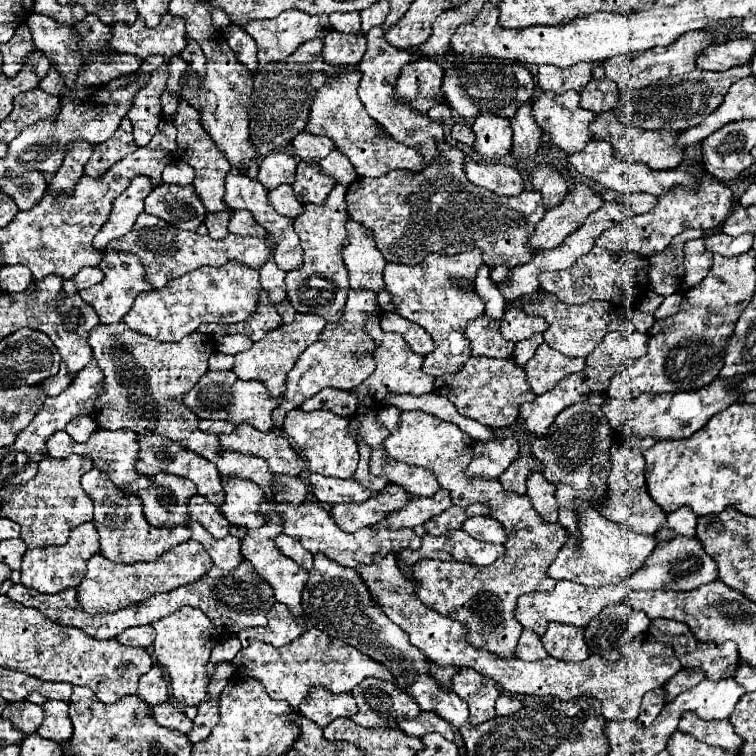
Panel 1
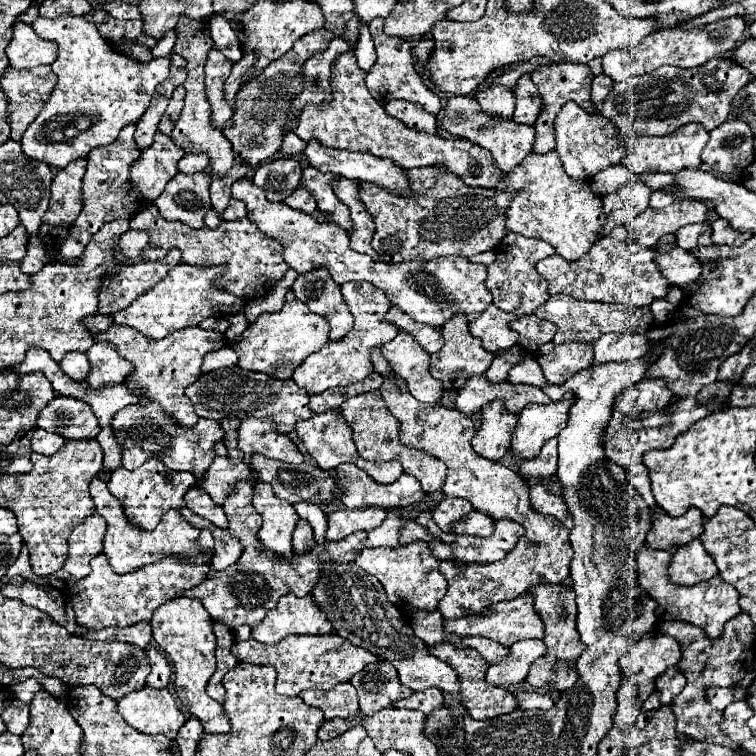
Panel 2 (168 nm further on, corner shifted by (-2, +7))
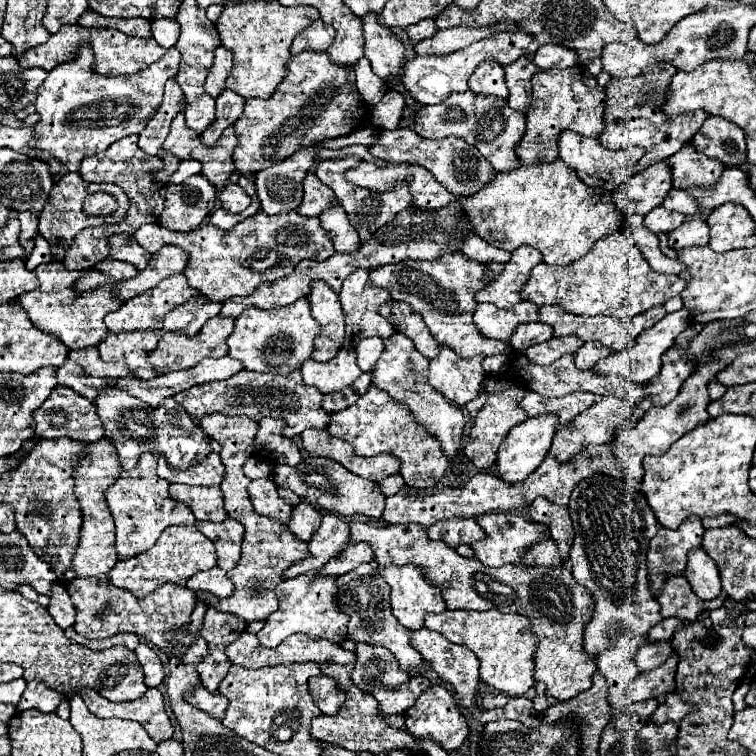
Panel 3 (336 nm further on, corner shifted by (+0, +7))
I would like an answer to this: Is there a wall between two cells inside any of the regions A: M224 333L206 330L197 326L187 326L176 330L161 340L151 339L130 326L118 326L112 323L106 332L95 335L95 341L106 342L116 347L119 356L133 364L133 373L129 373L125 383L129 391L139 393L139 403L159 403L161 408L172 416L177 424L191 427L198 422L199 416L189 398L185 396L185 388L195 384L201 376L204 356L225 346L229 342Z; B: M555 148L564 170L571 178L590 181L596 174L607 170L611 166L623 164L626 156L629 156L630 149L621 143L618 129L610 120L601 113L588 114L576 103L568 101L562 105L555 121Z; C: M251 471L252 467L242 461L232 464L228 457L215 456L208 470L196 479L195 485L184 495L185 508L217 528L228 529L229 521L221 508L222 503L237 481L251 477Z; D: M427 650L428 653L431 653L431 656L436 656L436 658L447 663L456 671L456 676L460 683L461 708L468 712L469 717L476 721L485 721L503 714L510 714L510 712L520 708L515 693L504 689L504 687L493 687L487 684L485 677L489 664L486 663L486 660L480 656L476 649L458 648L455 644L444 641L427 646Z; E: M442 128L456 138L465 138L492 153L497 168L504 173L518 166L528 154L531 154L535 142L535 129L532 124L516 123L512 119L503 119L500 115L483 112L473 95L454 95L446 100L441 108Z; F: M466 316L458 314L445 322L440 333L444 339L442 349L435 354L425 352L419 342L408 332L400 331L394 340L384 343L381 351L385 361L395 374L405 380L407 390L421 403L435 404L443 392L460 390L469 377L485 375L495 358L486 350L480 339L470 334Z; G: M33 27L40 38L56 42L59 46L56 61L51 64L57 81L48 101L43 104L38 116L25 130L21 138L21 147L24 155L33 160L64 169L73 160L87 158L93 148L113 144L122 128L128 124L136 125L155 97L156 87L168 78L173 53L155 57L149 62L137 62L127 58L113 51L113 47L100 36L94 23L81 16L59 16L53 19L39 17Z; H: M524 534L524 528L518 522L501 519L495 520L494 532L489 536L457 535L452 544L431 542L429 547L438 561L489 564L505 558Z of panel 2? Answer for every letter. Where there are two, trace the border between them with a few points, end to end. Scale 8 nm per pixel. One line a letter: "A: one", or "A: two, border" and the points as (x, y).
A: one
B: one
C: two, border (194, 485), (203, 489), (221, 506)
D: one
E: one
F: two, border (431, 354), (428, 364), (429, 372), (440, 382), (444, 391)
G: one
H: one

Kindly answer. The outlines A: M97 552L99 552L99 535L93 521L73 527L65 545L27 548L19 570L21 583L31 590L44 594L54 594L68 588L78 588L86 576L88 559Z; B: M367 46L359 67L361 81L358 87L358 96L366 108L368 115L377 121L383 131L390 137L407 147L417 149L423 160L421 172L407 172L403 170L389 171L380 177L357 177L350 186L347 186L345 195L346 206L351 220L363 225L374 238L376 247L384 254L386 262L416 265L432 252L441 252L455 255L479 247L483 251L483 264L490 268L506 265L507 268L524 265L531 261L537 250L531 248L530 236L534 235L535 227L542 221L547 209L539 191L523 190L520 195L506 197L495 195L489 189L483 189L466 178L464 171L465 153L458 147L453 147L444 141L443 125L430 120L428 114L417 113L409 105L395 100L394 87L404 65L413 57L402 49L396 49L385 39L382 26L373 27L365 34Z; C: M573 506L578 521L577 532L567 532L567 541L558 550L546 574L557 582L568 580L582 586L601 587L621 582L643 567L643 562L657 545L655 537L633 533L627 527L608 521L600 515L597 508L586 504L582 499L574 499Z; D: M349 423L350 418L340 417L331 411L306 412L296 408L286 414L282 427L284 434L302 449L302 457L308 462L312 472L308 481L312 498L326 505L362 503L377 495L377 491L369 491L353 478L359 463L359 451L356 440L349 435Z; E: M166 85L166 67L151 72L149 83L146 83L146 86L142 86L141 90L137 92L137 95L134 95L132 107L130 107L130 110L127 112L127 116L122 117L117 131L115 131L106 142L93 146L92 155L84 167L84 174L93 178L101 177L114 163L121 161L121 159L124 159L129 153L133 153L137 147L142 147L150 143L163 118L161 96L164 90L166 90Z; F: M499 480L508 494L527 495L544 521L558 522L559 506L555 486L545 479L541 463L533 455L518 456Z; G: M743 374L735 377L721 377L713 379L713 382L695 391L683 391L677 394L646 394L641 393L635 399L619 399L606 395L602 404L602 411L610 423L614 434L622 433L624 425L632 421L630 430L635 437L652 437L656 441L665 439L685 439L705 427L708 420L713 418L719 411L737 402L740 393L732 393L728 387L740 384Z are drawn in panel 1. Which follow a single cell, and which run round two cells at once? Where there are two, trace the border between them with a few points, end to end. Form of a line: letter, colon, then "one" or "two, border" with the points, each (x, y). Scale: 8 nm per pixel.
A: one
B: two, border (445, 142), (442, 142), (438, 149), (446, 161), (444, 163), (432, 162), (423, 168)
C: one
D: two, border (312, 472), (319, 472), (327, 476), (352, 478)
E: two, border (127, 116), (131, 122), (132, 136), (137, 146)
F: two, border (541, 470), (535, 470), (526, 479), (526, 494)
G: one

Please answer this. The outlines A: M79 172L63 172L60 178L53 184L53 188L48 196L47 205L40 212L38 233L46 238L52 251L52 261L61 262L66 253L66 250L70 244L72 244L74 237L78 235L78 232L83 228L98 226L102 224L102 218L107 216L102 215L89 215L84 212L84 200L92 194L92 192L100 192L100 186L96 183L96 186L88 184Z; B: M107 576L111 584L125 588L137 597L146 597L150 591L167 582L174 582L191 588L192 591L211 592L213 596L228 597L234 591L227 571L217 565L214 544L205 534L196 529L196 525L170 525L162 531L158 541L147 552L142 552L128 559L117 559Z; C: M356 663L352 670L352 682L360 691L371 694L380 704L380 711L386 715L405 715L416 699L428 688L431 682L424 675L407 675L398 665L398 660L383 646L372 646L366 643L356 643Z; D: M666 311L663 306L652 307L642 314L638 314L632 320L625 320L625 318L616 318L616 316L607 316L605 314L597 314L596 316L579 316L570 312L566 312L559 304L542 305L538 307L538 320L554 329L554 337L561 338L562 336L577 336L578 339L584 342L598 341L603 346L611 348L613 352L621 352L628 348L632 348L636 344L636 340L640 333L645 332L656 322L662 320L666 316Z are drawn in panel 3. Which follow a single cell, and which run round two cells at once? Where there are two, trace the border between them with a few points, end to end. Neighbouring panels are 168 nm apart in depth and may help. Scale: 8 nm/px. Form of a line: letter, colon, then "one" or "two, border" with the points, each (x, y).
A: one
B: two, border (217, 565), (209, 569), (197, 571), (185, 582), (185, 585)
C: two, border (411, 675), (400, 687), (378, 686), (373, 690), (372, 694)
D: one

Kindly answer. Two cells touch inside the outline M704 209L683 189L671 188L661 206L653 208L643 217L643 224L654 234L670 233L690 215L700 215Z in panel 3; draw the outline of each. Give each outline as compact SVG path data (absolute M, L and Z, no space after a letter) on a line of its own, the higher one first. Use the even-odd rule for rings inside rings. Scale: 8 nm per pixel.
M671 188L661 204L667 210L680 212L684 215L700 215L704 209L694 201L694 198L688 196L683 189Z
M663 206L653 208L649 214L643 217L643 224L647 230L654 234L670 233L678 228L688 218L680 212L667 210Z

